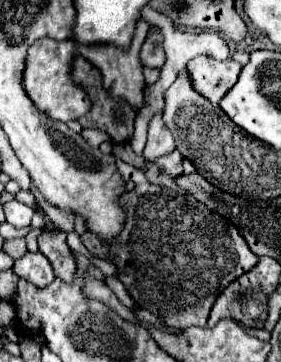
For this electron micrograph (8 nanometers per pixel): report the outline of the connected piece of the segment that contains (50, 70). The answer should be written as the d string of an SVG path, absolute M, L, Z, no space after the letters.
M43 38L43 40L37 40L33 46L29 46L27 58L25 58L25 70L23 70L25 94L33 100L33 104L39 108L39 112L43 112L49 118L59 120L59 122L77 120L83 114L87 114L91 108L89 96L81 88L75 88L75 84L71 84L69 70L71 70L73 50L75 48L73 48L71 40L57 42L51 38Z

